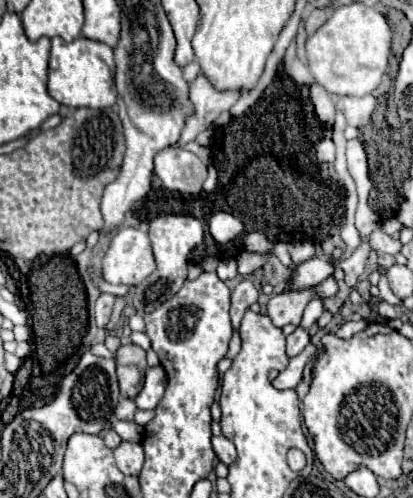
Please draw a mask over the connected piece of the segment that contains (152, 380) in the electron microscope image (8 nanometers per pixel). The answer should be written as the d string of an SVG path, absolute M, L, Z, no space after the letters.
M160 365L148 369L144 387L136 397L136 407L138 409L156 409L158 401L164 395L164 389L166 389L166 373L164 373L164 369Z

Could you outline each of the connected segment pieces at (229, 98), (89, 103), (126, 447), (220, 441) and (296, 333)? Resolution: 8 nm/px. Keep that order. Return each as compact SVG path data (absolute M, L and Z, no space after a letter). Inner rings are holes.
M198 75L196 81L190 85L190 103L192 103L192 113L184 121L184 129L180 135L180 141L174 147L184 147L186 143L194 141L200 131L212 125L212 121L228 111L236 101L240 93L228 91L228 93L218 93L206 77Z
M60 37L52 39L50 71L48 71L48 93L62 105L70 109L92 107L106 109L116 103L114 85L114 51L106 43L78 37L76 41L64 43Z
M122 441L122 445L120 445L118 449L114 449L114 457L116 457L118 469L120 469L124 475L134 475L134 477L138 477L142 465L144 465L142 445Z
M218 435L218 437L212 437L212 449L216 453L216 457L230 465L232 461L236 461L236 447L232 441L228 441L224 435Z
M300 325L286 337L286 353L288 357L296 357L310 341L310 335L306 329L302 329Z

